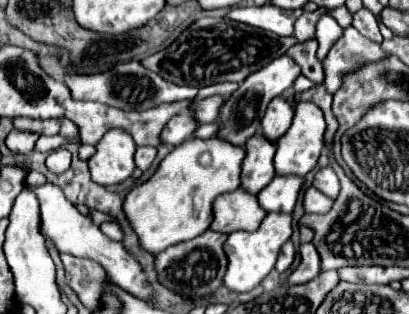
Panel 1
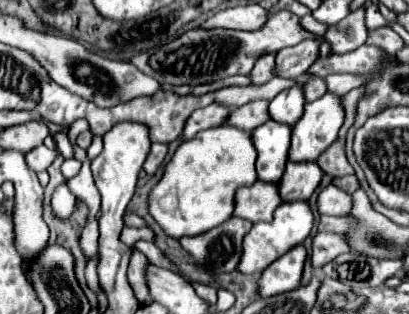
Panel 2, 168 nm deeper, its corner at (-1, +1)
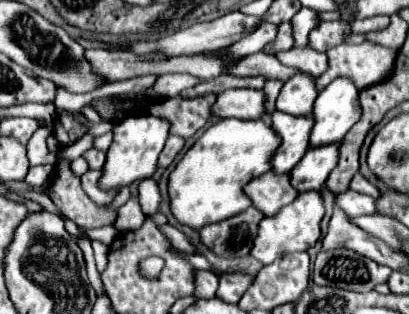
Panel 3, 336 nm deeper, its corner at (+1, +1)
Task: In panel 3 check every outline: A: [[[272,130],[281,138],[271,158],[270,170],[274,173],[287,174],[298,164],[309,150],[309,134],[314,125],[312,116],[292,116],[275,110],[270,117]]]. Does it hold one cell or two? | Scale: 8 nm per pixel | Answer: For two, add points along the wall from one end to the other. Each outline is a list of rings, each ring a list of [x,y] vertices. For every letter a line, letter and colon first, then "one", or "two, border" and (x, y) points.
A: one

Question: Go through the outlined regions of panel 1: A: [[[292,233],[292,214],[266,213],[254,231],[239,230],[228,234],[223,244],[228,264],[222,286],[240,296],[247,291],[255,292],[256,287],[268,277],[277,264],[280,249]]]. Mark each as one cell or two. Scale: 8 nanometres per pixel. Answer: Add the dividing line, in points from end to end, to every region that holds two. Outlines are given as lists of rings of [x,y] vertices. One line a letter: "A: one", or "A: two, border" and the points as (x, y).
A: one

